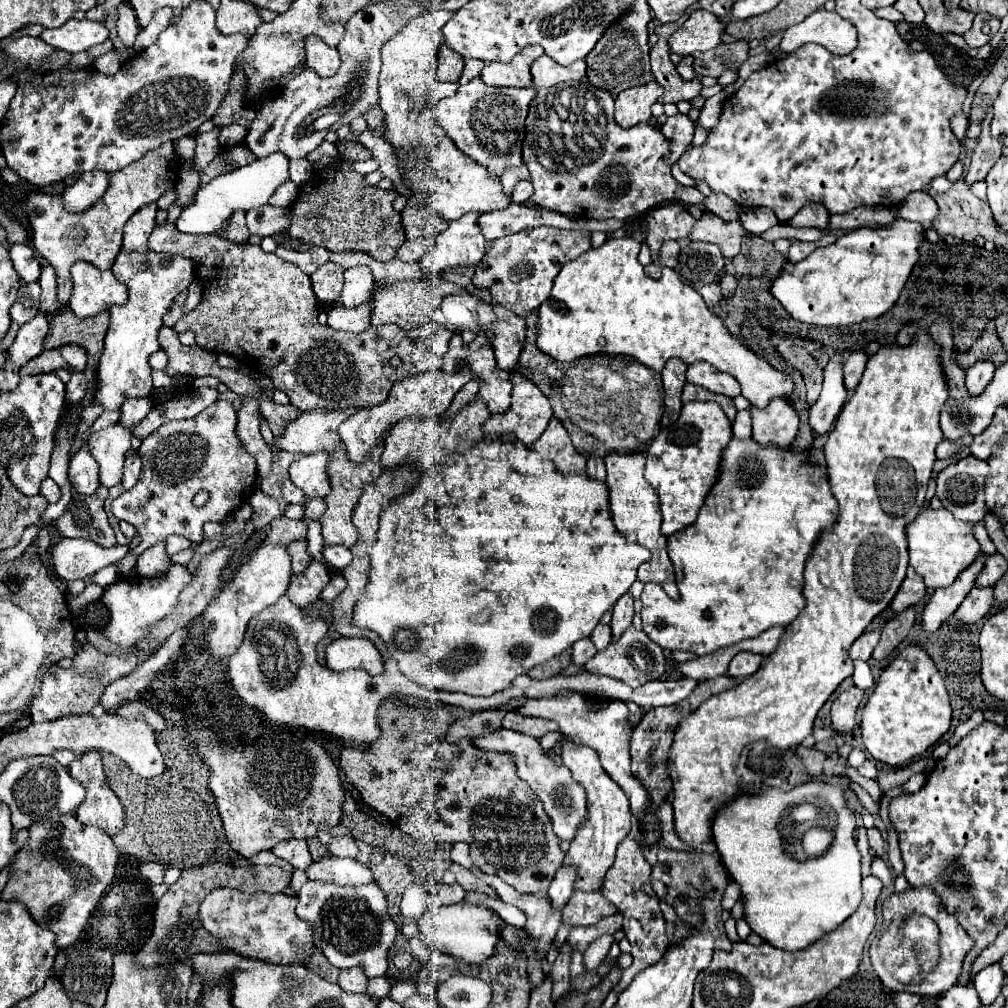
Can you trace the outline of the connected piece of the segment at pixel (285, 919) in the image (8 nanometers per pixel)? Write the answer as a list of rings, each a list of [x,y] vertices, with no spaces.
[[[218,888],[204,898],[200,920],[228,950],[246,958],[258,958],[270,964],[304,964],[314,948],[314,936],[310,924],[294,912],[296,902],[296,896],[288,894],[242,894],[238,890]]]

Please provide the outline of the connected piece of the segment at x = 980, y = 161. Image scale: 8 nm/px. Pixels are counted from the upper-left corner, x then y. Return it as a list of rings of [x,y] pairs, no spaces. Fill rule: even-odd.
[[[986,120],[986,122],[982,122],[982,136],[978,138],[976,150],[972,154],[970,170],[964,178],[966,186],[972,186],[978,180],[982,180],[1000,156],[1002,156],[1002,144],[990,136],[990,128],[988,128],[988,120]]]

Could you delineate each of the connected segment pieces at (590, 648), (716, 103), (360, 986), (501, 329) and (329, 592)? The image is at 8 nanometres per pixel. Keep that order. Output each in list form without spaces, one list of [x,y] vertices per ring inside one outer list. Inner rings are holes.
[[[584,638],[584,640],[578,640],[574,646],[572,646],[572,658],[574,658],[574,664],[584,664],[590,656],[594,656],[594,652],[598,652],[596,650],[596,646],[592,644],[592,640],[590,638]]]
[[[718,92],[716,96],[708,98],[706,104],[700,110],[700,116],[698,116],[696,124],[700,124],[704,130],[712,130],[718,124],[718,118],[722,114],[722,102],[724,102],[724,98],[726,98],[724,92]]]
[[[350,968],[350,970],[340,970],[338,986],[344,992],[364,992],[366,990],[366,974],[360,968]]]
[[[492,304],[492,308],[498,316],[498,320],[490,326],[490,332],[494,332],[492,344],[496,352],[496,362],[500,370],[512,372],[518,364],[518,356],[524,346],[526,324],[524,318],[514,316],[514,312],[502,308],[500,304]]]
[[[342,574],[332,576],[332,580],[328,582],[328,586],[322,590],[322,600],[332,602],[344,588],[346,588],[346,580],[344,580],[344,576],[342,576]]]

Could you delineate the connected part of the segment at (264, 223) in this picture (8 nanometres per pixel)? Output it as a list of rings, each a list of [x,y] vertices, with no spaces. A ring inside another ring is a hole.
[[[262,206],[262,208],[254,208],[252,212],[246,212],[246,224],[248,224],[250,234],[266,238],[278,232],[284,232],[290,226],[288,214],[290,214],[288,208]]]

